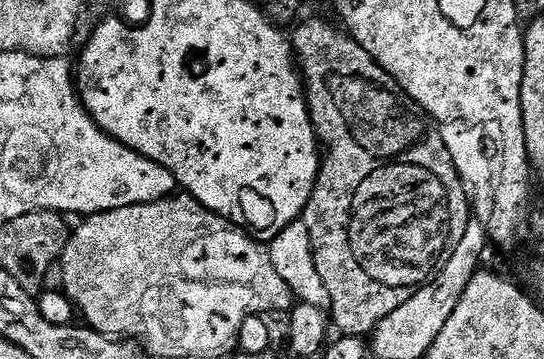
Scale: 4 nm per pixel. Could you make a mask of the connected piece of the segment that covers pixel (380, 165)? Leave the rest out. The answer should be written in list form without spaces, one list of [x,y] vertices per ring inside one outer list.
[[[307,19],[303,24],[301,23],[294,28],[296,29],[295,35],[290,36],[290,41],[299,74],[303,80],[311,124],[315,126],[315,136],[319,138],[321,148],[319,176],[301,219],[309,229],[313,261],[316,263],[317,272],[320,273],[321,280],[324,281],[329,291],[329,298],[332,302],[329,310],[330,322],[334,326],[336,323],[343,330],[340,332],[344,336],[367,337],[374,332],[381,320],[389,317],[393,309],[405,305],[405,301],[409,301],[409,297],[413,297],[413,293],[428,282],[453,257],[453,249],[457,249],[461,237],[465,237],[465,229],[469,222],[469,191],[454,167],[444,136],[438,135],[430,127],[432,124],[420,114],[416,104],[400,91],[399,84],[390,73],[381,69],[381,65],[377,65],[375,58],[356,39],[352,39],[346,30],[338,26],[335,28],[333,24],[326,23],[323,19]]]

